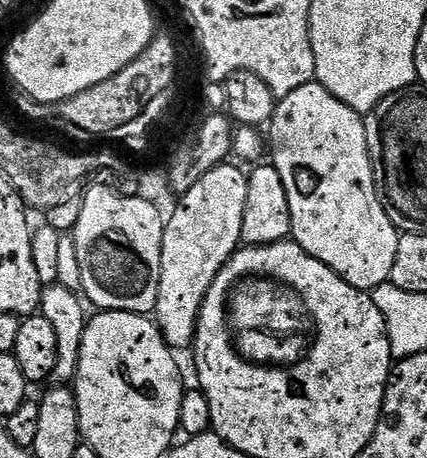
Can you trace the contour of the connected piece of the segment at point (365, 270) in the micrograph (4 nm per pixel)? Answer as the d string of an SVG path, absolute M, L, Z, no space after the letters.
M312 83L297 87L297 91L285 95L276 104L269 132L269 161L277 175L281 175L281 183L285 183L285 195L289 195L294 241L353 287L373 291L379 285L388 284L401 234L379 202L364 118L338 101L325 86Z

